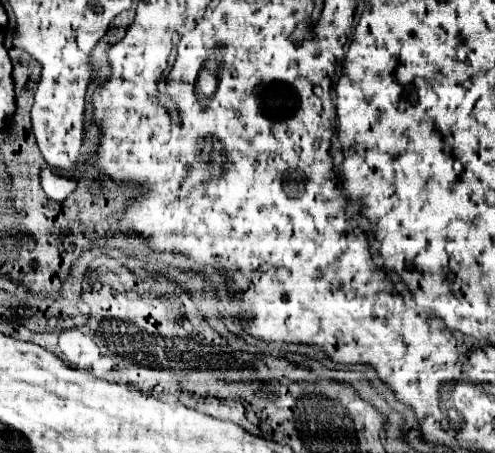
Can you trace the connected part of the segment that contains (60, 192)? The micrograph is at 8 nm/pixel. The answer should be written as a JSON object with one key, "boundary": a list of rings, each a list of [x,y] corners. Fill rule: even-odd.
{"boundary":[[[44,167],[44,169],[40,171],[40,185],[42,185],[44,193],[46,193],[50,199],[54,199],[54,201],[62,201],[64,197],[68,197],[68,195],[76,189],[74,181],[62,179],[60,173],[56,173],[56,171],[50,169],[50,167]]]}

